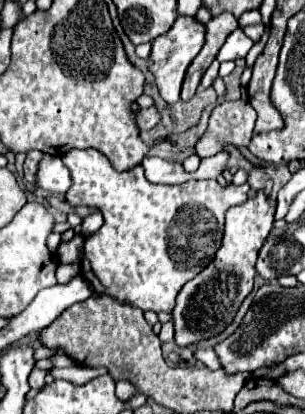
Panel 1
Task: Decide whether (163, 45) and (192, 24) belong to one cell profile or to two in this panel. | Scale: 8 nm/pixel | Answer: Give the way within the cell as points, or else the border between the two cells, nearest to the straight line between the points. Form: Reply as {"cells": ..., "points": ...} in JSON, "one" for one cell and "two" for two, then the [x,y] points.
{"cells":"one","points":[[172,46]]}

